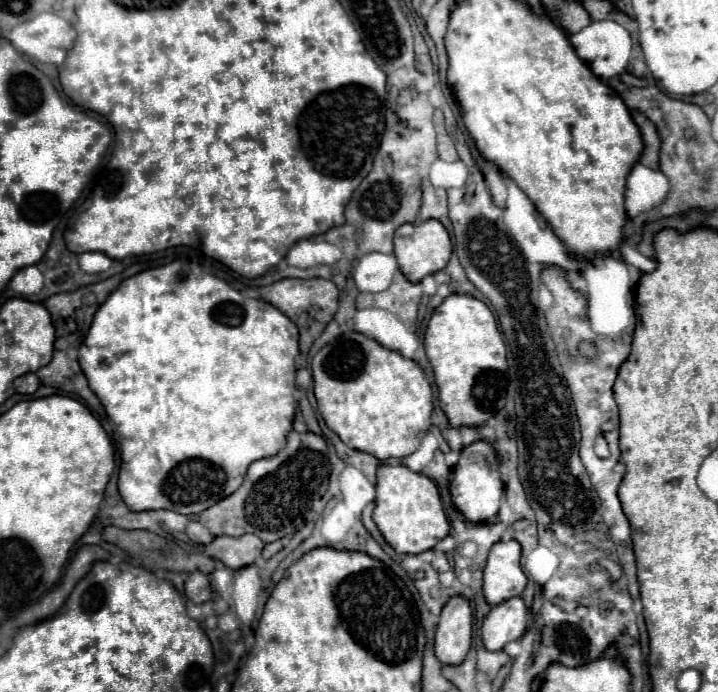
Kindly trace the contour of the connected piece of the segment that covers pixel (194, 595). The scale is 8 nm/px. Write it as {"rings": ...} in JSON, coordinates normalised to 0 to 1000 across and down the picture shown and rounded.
{"rings":[[[269,825],[260,831],[258,840],[258,860],[269,868],[269,871],[286,871],[294,866],[294,842],[291,834],[280,825]]]}

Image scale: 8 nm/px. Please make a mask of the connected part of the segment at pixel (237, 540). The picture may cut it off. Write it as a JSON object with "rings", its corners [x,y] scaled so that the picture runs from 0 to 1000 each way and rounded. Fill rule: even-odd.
{"rings":[[[344,770],[336,776],[299,776],[294,788],[288,788],[288,802],[311,811],[319,822],[336,822],[361,811],[369,785]]]}

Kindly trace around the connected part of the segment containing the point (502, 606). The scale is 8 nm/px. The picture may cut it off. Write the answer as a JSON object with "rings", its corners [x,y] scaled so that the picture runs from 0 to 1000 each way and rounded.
{"rings":[[[726,863],[706,866],[684,877],[673,895],[670,923],[675,938],[698,941],[709,926],[720,926],[734,912],[734,877]]]}

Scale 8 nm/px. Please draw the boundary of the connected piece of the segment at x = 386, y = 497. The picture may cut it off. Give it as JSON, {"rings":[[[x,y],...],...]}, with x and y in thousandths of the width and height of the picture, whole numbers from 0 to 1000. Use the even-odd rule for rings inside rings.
{"rings":[[[531,672],[525,678],[525,721],[519,753],[553,799],[589,799],[603,793],[625,770],[611,710],[603,692],[564,672]]]}

